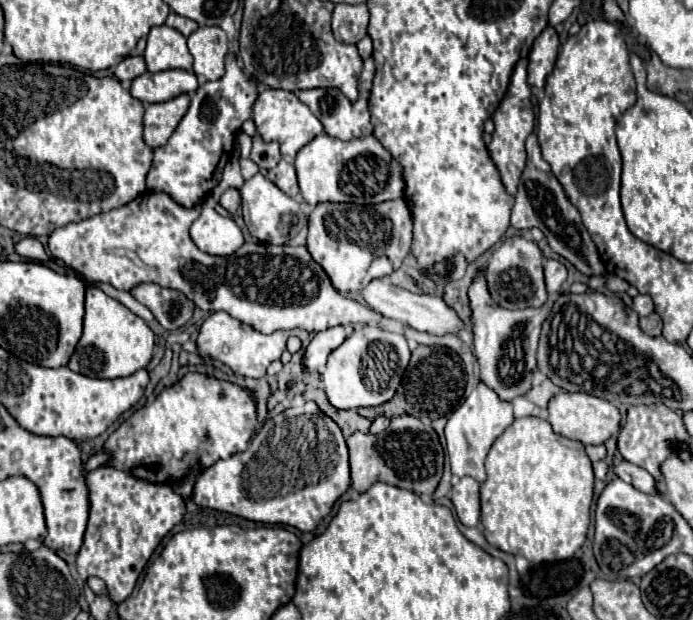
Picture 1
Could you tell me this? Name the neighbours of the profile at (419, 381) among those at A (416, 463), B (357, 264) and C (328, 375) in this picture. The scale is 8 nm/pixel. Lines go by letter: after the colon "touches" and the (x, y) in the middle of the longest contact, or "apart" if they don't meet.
A: touches (411, 415)
B: apart
C: touches (396, 388)

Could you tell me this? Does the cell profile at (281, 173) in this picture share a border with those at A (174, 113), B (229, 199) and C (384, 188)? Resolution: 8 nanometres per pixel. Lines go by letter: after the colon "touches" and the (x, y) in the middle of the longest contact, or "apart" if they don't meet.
A: apart
B: apart
C: touches (297, 178)

